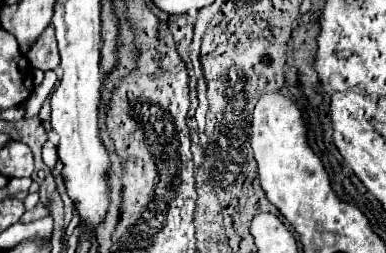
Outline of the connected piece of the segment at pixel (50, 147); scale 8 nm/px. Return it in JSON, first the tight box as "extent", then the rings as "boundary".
{"extent":[43,140,57,170],"boundary":[[[47,140],[45,146],[43,146],[43,162],[45,162],[51,170],[55,168],[55,162],[57,162],[57,148],[55,148],[55,144],[53,144],[51,140]]]}

